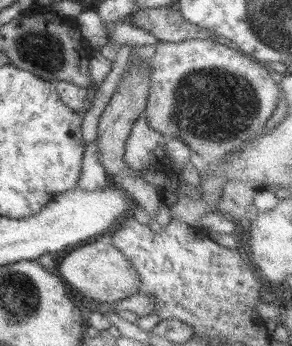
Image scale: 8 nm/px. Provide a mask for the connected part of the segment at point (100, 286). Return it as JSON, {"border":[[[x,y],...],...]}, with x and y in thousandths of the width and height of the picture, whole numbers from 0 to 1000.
{"border":[[[373,697],[308,699],[274,717],[240,720],[223,728],[226,740],[199,763],[199,795],[226,815],[240,838],[284,853],[291,870],[315,870],[342,879],[373,879],[469,844],[476,803],[459,766],[432,749],[432,740]]]}

